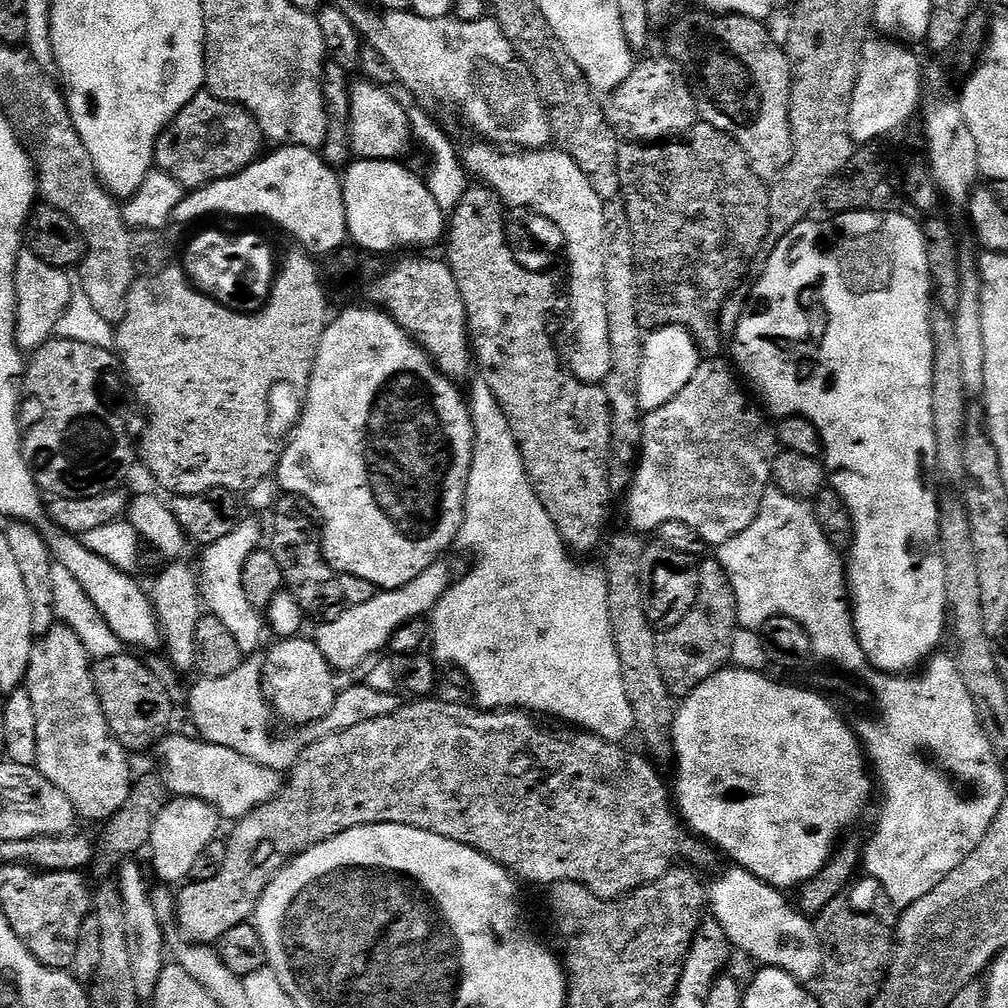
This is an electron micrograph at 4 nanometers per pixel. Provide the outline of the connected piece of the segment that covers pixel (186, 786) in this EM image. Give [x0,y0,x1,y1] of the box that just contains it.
[154,734,283,820]

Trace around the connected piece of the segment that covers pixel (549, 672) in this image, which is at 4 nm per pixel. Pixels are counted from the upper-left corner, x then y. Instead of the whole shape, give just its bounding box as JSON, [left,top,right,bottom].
[430,378,636,742]

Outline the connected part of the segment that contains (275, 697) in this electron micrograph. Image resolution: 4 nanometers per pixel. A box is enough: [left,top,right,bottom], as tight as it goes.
[260,638,338,726]

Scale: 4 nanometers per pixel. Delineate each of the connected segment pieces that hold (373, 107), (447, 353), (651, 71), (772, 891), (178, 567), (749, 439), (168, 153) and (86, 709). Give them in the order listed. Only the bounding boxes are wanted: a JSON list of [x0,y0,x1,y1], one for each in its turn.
[[350,78,414,161],[370,254,474,382],[603,54,698,143],[710,866,824,982],[150,562,202,674],[628,358,778,546],[155,90,266,190],[26,626,134,822]]

